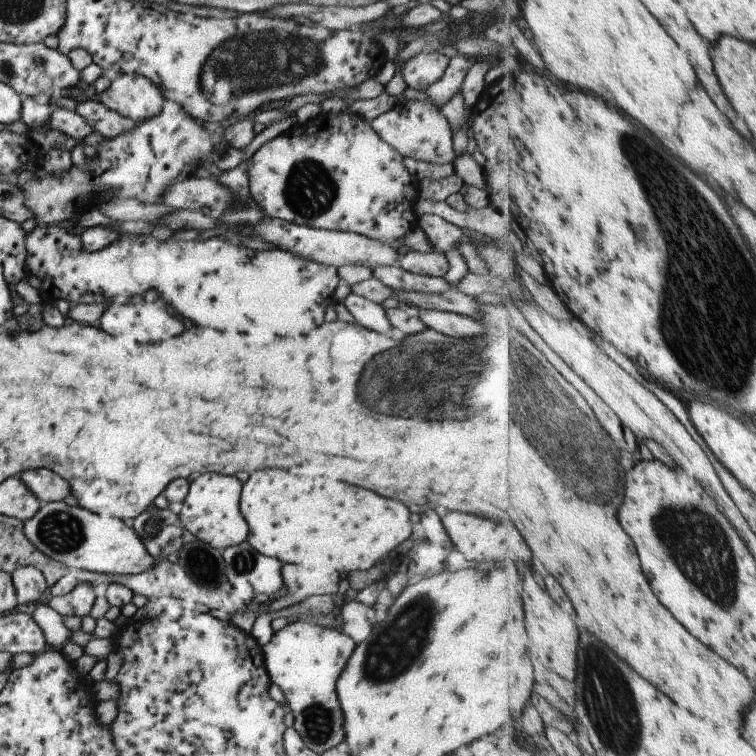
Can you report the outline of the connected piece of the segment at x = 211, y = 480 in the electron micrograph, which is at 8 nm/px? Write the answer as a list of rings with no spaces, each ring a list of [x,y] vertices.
[[[202,474],[192,484],[183,500],[179,513],[182,527],[194,534],[198,540],[221,551],[238,546],[248,538],[248,521],[240,510],[240,488],[242,484],[234,476],[220,474]]]

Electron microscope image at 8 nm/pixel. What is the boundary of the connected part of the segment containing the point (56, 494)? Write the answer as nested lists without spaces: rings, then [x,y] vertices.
[[[24,470],[19,478],[43,504],[63,501],[70,494],[66,480],[56,476],[52,470]]]

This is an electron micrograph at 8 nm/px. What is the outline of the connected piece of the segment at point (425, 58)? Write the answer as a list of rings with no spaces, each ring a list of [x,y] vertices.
[[[438,51],[416,55],[403,62],[401,75],[407,87],[426,91],[444,76],[450,58]]]

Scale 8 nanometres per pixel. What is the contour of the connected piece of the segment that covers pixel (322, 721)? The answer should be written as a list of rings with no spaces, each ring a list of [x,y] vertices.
[[[294,618],[282,630],[274,631],[271,640],[263,646],[268,676],[286,696],[286,710],[294,716],[293,727],[304,744],[319,755],[342,742],[344,722],[336,683],[357,645],[338,625],[327,627],[318,626],[318,621],[305,618],[302,622]]]

